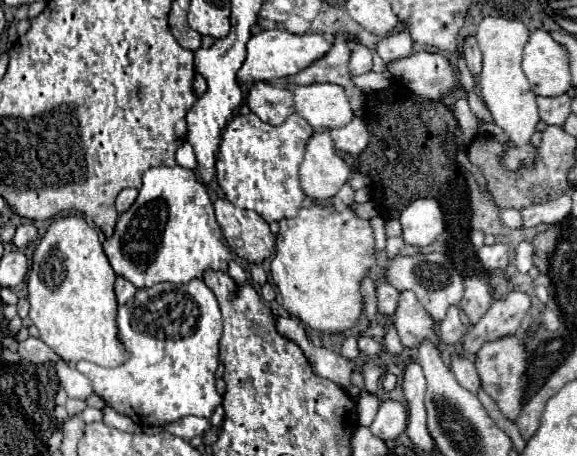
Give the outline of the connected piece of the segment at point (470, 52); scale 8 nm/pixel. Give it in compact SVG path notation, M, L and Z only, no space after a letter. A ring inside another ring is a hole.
M465 36L465 40L463 40L463 54L465 54L465 60L467 60L467 66L469 66L471 74L477 76L481 72L481 50L477 46L475 36Z

